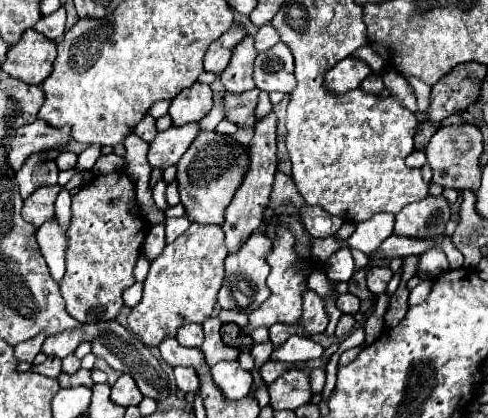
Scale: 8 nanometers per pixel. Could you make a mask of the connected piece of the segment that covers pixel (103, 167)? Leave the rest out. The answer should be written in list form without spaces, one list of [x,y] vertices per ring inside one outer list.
[[[111,153],[111,155],[99,157],[99,161],[93,167],[93,173],[95,175],[107,175],[107,173],[113,173],[113,171],[119,171],[119,169],[123,169],[123,157]]]

